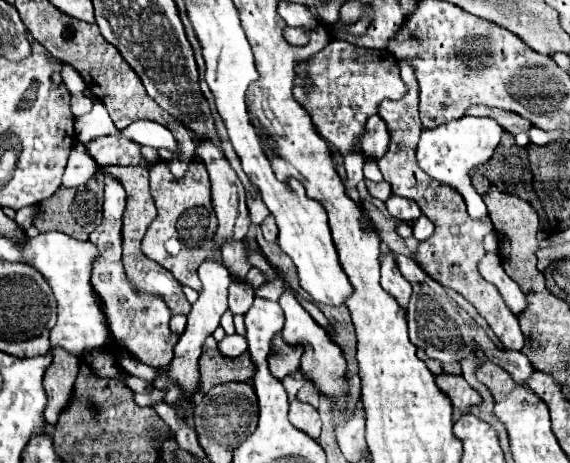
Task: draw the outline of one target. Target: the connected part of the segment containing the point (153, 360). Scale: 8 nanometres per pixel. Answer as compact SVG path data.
M106 174L106 188L104 188L104 216L102 224L90 234L90 240L98 246L100 256L92 266L92 288L98 292L98 296L104 300L104 312L110 322L110 330L114 334L114 340L126 348L134 358L138 358L142 364L148 364L152 368L164 368L172 360L172 348L178 342L176 336L172 336L168 322L170 322L170 310L162 302L162 298L144 296L132 290L128 284L126 272L122 268L122 212L126 206L126 192L122 184Z

